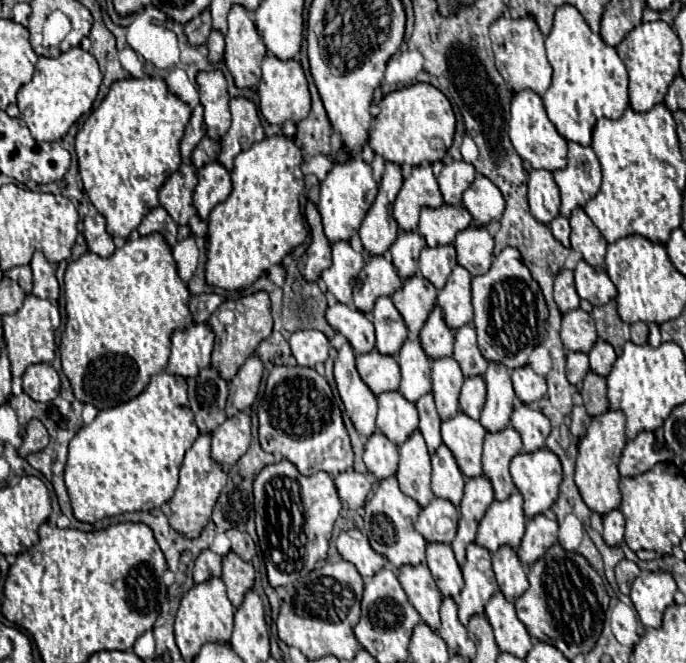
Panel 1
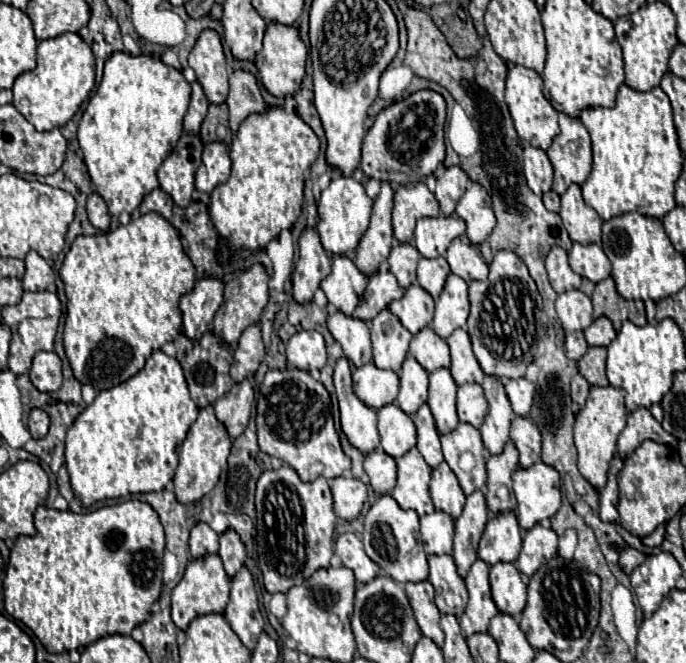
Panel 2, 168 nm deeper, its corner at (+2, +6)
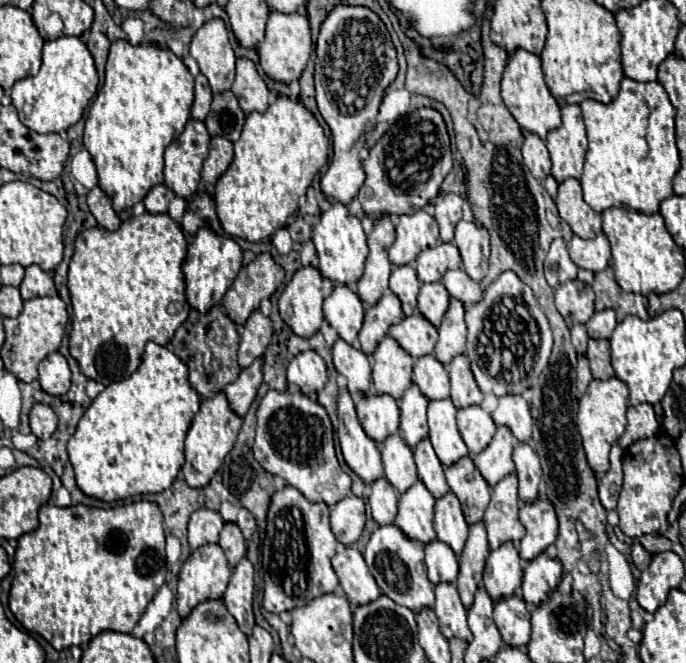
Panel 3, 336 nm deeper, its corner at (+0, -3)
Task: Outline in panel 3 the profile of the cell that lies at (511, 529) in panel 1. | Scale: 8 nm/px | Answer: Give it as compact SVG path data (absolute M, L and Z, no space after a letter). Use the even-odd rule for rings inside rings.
M507 542L497 550L491 550L483 572L483 586L493 602L513 596L523 578L523 566L517 548Z

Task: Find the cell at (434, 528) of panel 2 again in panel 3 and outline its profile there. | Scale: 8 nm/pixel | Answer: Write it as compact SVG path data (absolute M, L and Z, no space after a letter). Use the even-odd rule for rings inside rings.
M435 540L425 548L425 564L427 564L427 576L431 584L439 584L439 582L451 582L455 584L457 580L457 572L459 572L459 564L457 564L457 556L453 554L453 550Z

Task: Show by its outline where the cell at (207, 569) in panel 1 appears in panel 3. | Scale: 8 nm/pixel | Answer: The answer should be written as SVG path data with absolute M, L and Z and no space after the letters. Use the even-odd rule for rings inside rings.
M199 508L195 514L189 518L189 546L191 550L203 546L203 544L213 544L219 540L219 530L223 528L223 518L215 510Z

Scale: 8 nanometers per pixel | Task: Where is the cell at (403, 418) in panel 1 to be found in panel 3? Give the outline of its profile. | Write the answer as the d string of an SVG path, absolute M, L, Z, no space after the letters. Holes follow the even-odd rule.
M393 434L383 442L381 458L383 458L383 468L385 468L385 478L391 482L391 486L399 494L409 490L417 482L413 452L399 434Z

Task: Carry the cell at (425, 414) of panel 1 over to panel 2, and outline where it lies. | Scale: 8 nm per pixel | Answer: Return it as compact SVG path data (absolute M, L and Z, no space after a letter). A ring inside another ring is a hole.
M427 403L421 405L413 421L417 425L417 449L421 451L429 467L437 467L443 461L443 453L441 453L441 443L439 443L439 433L437 433L437 427L435 427L435 421Z

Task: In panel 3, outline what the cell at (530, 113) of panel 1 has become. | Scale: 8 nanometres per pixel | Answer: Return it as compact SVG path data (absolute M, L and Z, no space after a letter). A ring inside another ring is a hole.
M519 48L509 56L509 62L507 62L507 66L503 70L503 78L501 78L501 96L503 96L503 102L507 104L509 112L515 116L515 120L519 122L519 126L523 130L535 132L537 136L545 138L549 130L561 126L561 108L559 108L557 100L551 96L551 92L543 80L541 60L537 54Z

